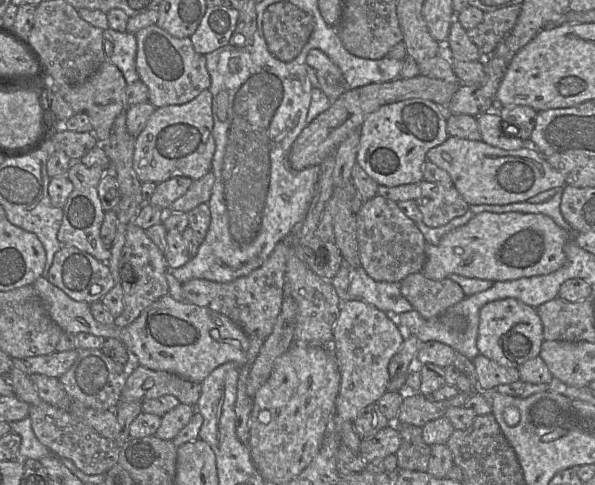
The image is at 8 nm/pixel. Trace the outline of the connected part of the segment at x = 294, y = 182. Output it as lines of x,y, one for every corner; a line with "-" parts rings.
257,24
249,45
234,47
228,44
205,55
210,75
208,90
212,94
213,135
216,143
211,164
215,181
208,201
211,223
197,254
179,268
168,267
168,271
180,283
194,278
227,283
248,275
260,267
275,246
291,235
294,227
305,219
314,195
319,166
293,170
288,155
291,145
307,125
313,88
306,71
308,51
304,47
290,62
277,59
269,51
263,29

